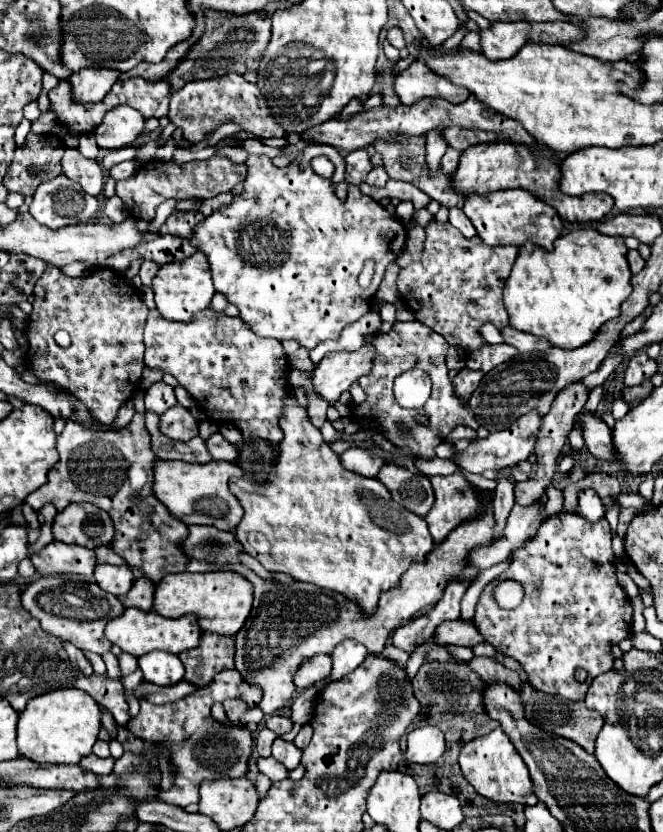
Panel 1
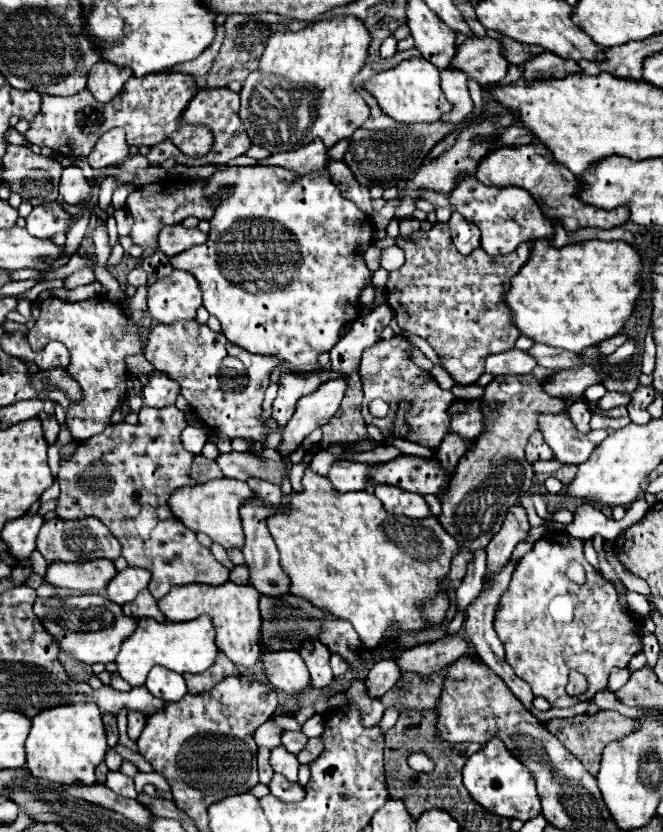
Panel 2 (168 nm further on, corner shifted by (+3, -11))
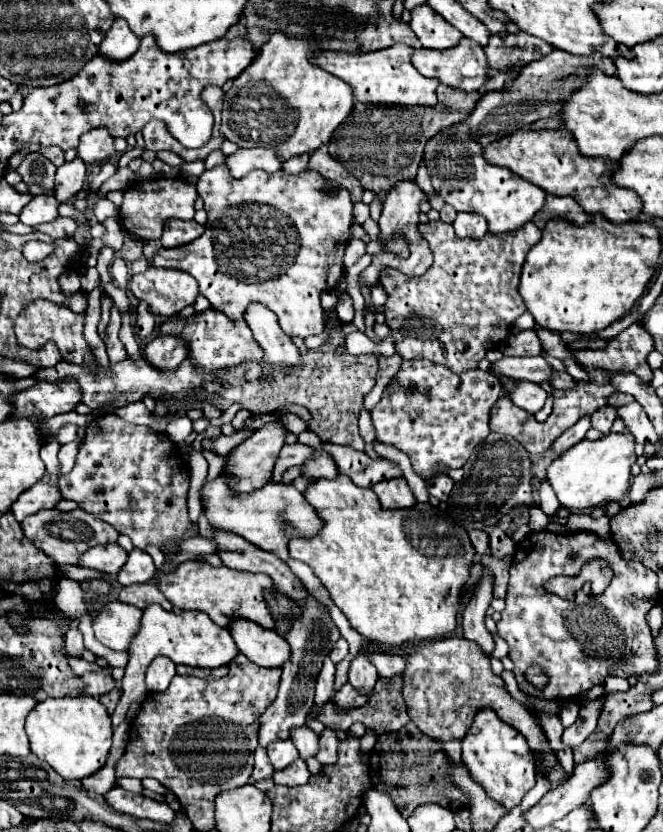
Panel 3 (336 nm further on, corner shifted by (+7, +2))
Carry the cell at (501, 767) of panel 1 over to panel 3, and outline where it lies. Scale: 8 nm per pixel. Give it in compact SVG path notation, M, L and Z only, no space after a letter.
M489 707L475 715L473 725L463 737L463 761L471 777L485 787L491 799L507 807L507 811L519 805L523 795L535 783L535 755L525 743L525 737L515 727L505 725L505 721L501 721Z

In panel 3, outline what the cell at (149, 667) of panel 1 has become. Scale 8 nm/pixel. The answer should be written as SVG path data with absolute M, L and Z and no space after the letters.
M157 657L153 659L153 663L147 667L147 689L157 693L157 691L167 691L171 679L175 677L175 665L171 663L171 659L165 657Z

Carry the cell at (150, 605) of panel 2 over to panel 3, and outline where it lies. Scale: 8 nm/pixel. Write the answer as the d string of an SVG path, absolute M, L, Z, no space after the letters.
M141 583L141 585L129 585L129 587L123 587L121 593L119 593L119 601L121 603L129 603L129 605L135 605L139 609L145 609L149 607L151 603L159 603L161 607L165 609L173 609L173 605L165 599L165 595L153 585L153 583Z

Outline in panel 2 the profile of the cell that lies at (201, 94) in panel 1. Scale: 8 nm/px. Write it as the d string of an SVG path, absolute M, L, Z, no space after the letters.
M203 88L197 90L197 94L191 98L187 104L183 116L183 124L201 124L207 126L213 132L213 148L205 156L185 156L171 140L163 140L157 146L151 148L149 152L149 162L151 164L163 164L167 158L175 158L179 164L189 164L189 166L199 166L199 164L227 164L231 158L245 154L253 142L249 140L249 134L245 132L243 120L239 118L239 94L229 90L229 88Z

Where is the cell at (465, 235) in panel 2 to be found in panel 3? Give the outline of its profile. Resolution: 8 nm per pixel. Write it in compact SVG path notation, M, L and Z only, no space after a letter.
M459 213L453 227L459 237L481 237L487 233L485 217L477 213Z

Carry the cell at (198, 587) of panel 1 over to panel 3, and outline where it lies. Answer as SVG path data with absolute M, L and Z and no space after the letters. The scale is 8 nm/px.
M148 545L146 551L157 565L156 574L163 575L159 589L175 607L205 611L213 619L213 623L221 627L227 627L231 617L245 617L265 629L273 629L275 617L269 611L269 605L263 597L265 589L273 589L273 581L269 579L269 575L261 575L261 573L249 575L247 571L233 571L229 567L211 567L199 561L185 561L177 567L175 573L163 574L160 569L164 556L160 549L155 545Z

